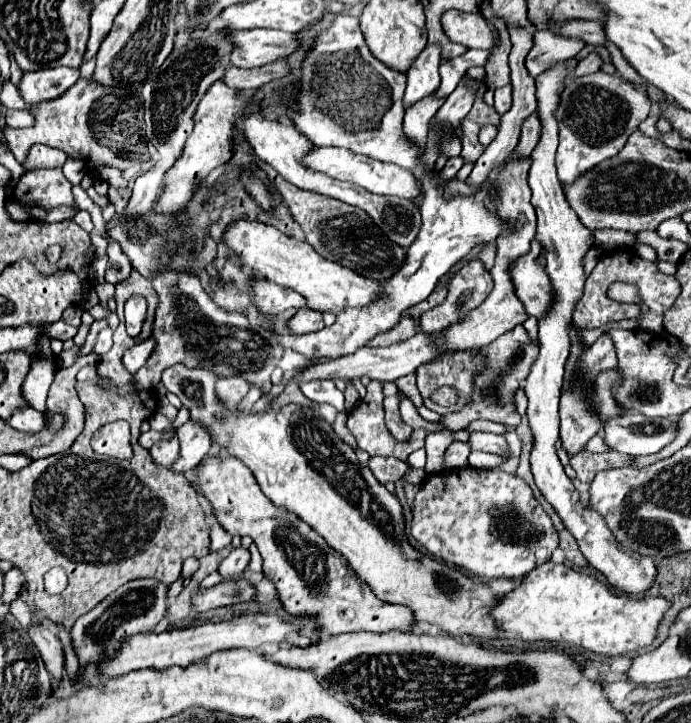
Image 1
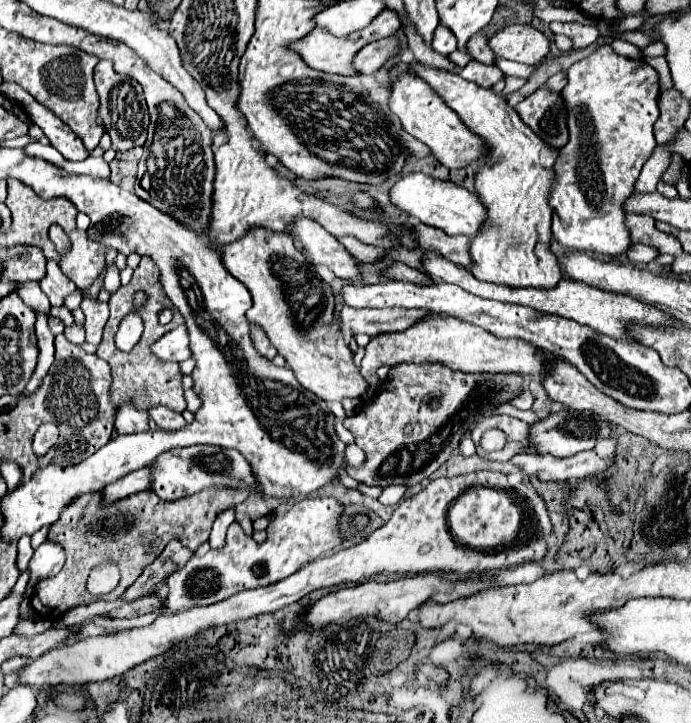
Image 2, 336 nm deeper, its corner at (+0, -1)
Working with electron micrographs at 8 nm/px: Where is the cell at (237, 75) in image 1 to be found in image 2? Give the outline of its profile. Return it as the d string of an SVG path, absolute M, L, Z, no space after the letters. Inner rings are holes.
M391 36L391 38L383 38L377 42L367 44L355 58L355 66L359 72L363 74L373 74L377 72L387 60L391 60L393 56L397 56L401 52L401 42Z

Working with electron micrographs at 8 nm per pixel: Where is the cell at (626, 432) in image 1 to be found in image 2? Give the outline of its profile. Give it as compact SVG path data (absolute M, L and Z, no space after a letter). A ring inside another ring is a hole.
M559 410L559 412L547 414L545 418L541 418L529 426L529 434L527 434L529 446L523 448L521 452L523 454L551 454L557 458L573 456L581 450L593 450L595 440L609 438L609 432L611 432L609 422L599 418L597 414L583 414L583 412L575 412L575 410Z

